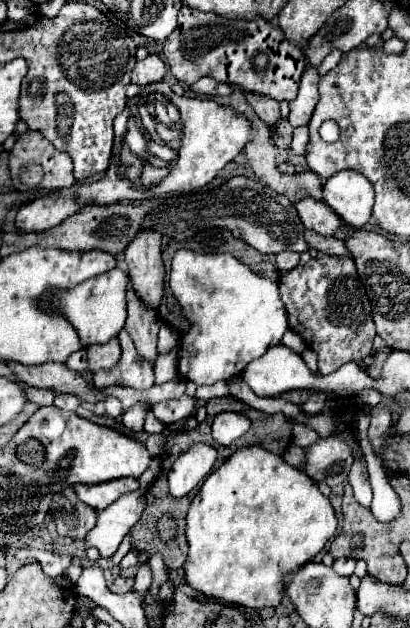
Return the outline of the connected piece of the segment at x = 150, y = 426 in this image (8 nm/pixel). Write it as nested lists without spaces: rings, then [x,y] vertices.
[[[146,408],[146,420],[144,420],[144,430],[148,434],[154,434],[154,432],[162,432],[164,430],[164,424],[154,416],[152,408]]]

